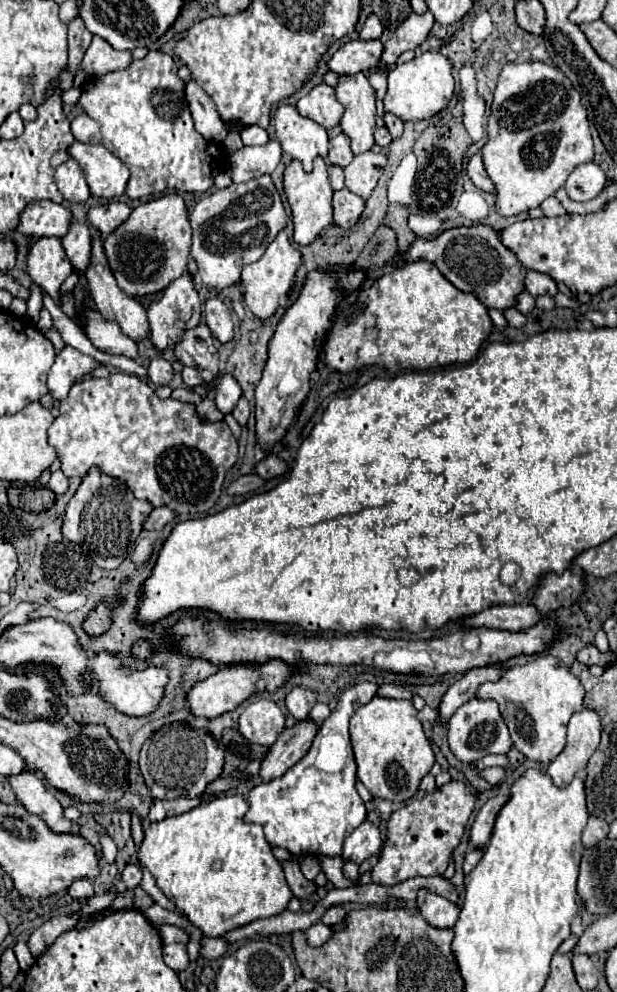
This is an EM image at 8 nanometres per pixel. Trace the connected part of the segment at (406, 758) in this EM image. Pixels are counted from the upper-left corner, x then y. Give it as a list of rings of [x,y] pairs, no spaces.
[[[384,696],[372,698],[372,702],[360,706],[350,718],[350,740],[358,766],[358,780],[378,798],[392,802],[410,800],[420,780],[434,766],[434,752],[416,718],[418,710],[410,700],[392,700]]]

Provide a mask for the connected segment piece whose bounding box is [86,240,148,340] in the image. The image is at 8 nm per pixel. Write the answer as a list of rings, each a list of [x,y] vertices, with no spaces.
[[[94,240],[92,242],[92,258],[90,258],[90,266],[86,270],[86,278],[88,278],[88,286],[90,286],[90,294],[92,294],[92,300],[96,304],[96,308],[100,310],[100,314],[108,320],[114,320],[118,322],[118,326],[122,328],[122,332],[126,336],[130,336],[132,340],[140,340],[144,336],[148,336],[148,318],[146,318],[146,310],[142,308],[142,304],[130,296],[126,296],[116,280],[114,280],[114,274],[108,266],[108,260],[106,260],[106,254],[104,254],[104,248],[102,248],[102,242]]]

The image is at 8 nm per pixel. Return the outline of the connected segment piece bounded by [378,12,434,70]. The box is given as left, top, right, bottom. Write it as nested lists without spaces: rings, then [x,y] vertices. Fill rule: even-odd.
[[[426,12],[422,16],[410,14],[402,22],[402,26],[394,32],[394,36],[384,42],[384,52],[382,52],[382,58],[378,62],[378,68],[380,70],[392,68],[402,52],[416,50],[428,38],[432,24],[434,24],[434,16],[430,12]]]

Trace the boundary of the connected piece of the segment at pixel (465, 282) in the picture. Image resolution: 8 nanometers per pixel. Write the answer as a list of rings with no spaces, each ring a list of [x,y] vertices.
[[[460,226],[444,230],[440,236],[432,240],[416,238],[406,252],[394,256],[396,260],[404,260],[406,264],[426,260],[432,262],[448,282],[452,282],[458,290],[474,294],[486,308],[506,310],[514,304],[514,296],[524,290],[522,264],[518,258],[500,242],[500,236],[490,226]]]

